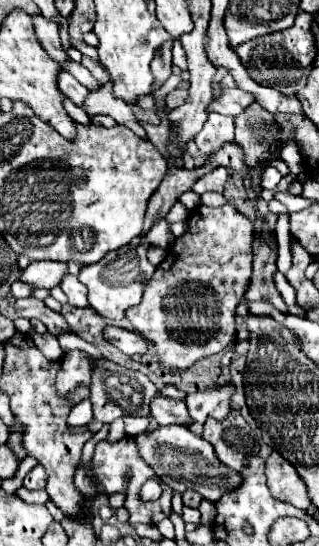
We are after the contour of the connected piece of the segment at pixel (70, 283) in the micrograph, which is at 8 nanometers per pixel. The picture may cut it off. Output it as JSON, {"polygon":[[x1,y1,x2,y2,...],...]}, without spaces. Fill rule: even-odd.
{"polygon":[[68,274,60,288,64,290,64,294,68,296,68,302,76,308,88,308,88,288,84,284,78,282,78,278,74,274]]}

